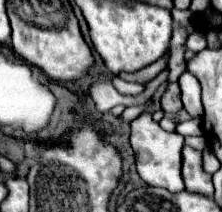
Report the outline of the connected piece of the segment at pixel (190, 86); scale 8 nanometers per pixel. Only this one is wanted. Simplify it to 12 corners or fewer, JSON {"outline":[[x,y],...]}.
{"outline":[[184,71],[178,79],[190,117],[202,117],[198,79]]}

